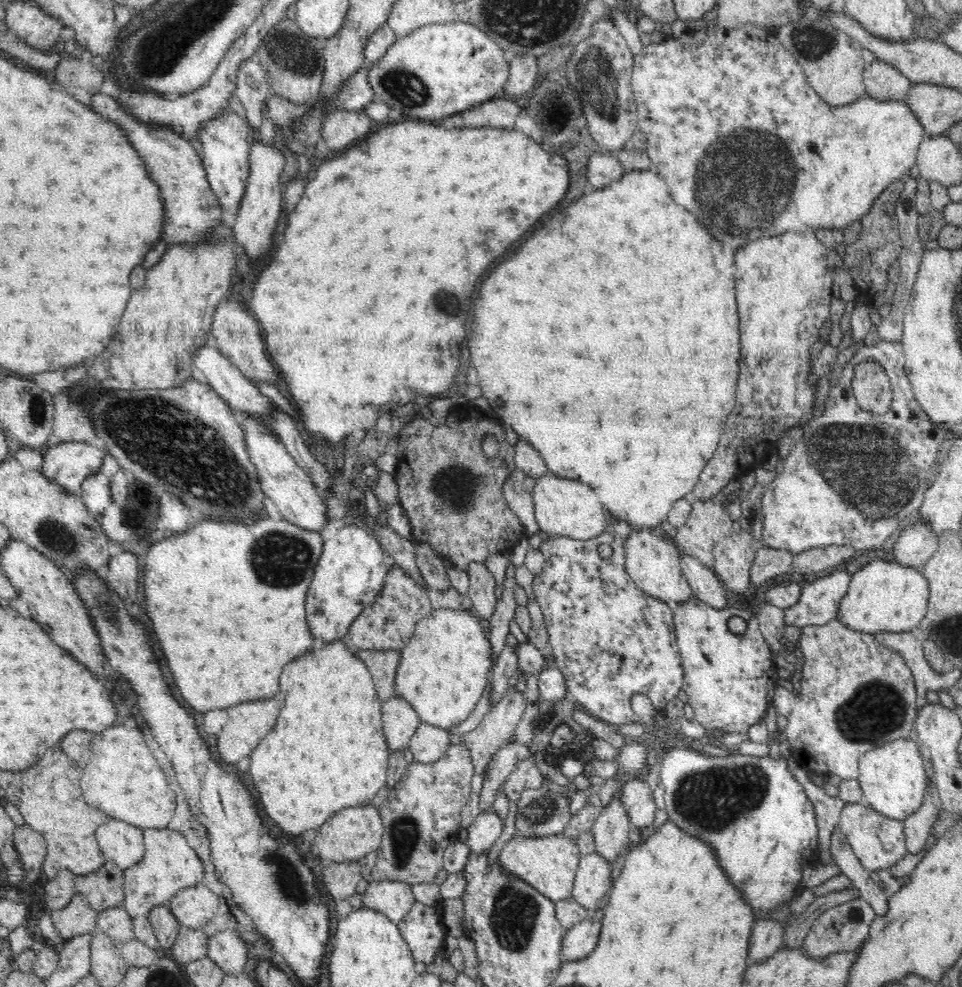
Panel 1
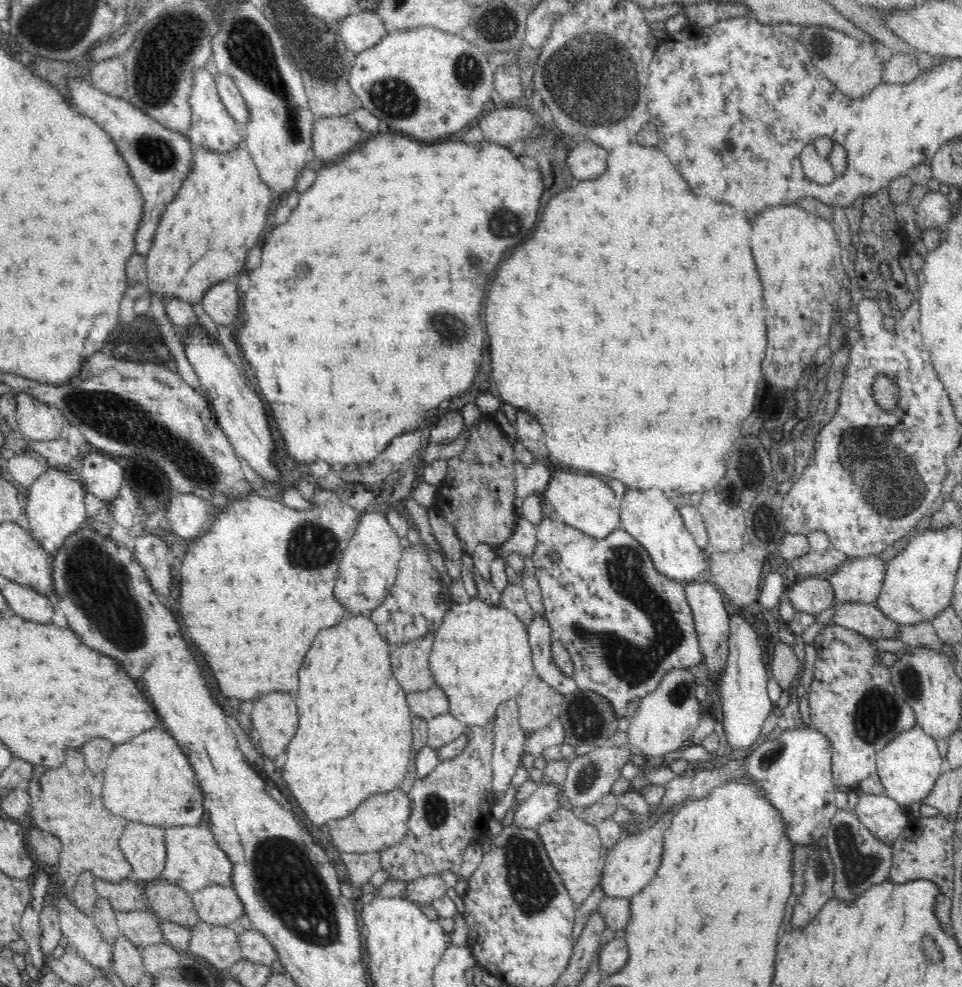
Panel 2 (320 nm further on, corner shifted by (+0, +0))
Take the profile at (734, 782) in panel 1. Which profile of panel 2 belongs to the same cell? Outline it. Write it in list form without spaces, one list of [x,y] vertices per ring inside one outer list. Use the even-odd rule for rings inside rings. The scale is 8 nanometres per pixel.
[[[802,725],[796,730],[782,732],[778,739],[762,739],[754,749],[744,756],[744,759],[747,767],[747,780],[757,782],[764,789],[764,795],[768,801],[776,807],[776,811],[780,811],[792,848],[797,844],[807,845],[809,848],[815,846],[818,839],[827,834],[832,817],[838,809],[834,801],[834,792],[837,787],[832,783],[830,739],[816,728]]]

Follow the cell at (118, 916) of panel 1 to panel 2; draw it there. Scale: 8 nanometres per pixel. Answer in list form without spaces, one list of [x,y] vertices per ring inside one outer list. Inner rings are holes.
[[[149,909],[116,911],[116,922],[120,934],[132,941],[139,949],[165,943],[164,933],[160,929],[160,920]]]

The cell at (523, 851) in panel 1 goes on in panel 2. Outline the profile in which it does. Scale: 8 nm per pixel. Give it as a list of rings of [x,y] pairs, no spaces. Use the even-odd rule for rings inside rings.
[[[560,808],[552,812],[535,830],[552,861],[552,867],[558,871],[560,880],[564,881],[564,887],[572,900],[581,905],[602,878],[604,854],[597,827],[584,821],[574,810]]]

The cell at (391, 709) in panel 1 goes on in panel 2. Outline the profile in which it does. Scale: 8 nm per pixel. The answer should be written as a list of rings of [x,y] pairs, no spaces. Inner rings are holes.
[[[436,684],[428,688],[428,690],[424,690],[424,692],[408,692],[407,701],[413,717],[416,718],[416,716],[418,716],[420,719],[426,721],[430,721],[436,716],[447,714],[449,713],[450,709],[450,701],[448,699],[448,696],[446,695],[446,693],[444,693],[444,691],[442,691],[442,688],[438,687],[438,685]]]

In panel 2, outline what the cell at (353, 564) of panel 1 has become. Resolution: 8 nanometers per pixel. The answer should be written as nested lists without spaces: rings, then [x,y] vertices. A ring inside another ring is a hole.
[[[362,512],[356,532],[344,549],[340,561],[340,576],[334,588],[338,602],[344,606],[346,612],[350,610],[348,614],[369,614],[378,608],[389,594],[403,554],[404,548],[400,545],[400,539],[384,513]]]

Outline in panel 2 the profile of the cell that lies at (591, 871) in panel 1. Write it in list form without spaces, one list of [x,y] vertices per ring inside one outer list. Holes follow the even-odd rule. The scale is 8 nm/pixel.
[[[650,824],[647,827],[642,827],[630,838],[618,840],[608,854],[602,857],[600,884],[603,886],[606,897],[630,899],[652,882],[652,878],[658,872],[660,860],[662,860],[664,836],[664,831],[655,824]]]

